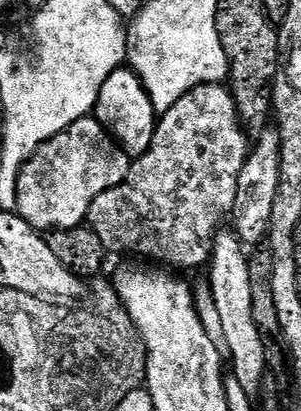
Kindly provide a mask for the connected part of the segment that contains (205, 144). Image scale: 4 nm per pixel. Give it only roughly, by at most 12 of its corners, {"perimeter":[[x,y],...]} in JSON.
{"perimeter":[[198,85],[92,199],[111,254],[205,266],[251,148]]}

